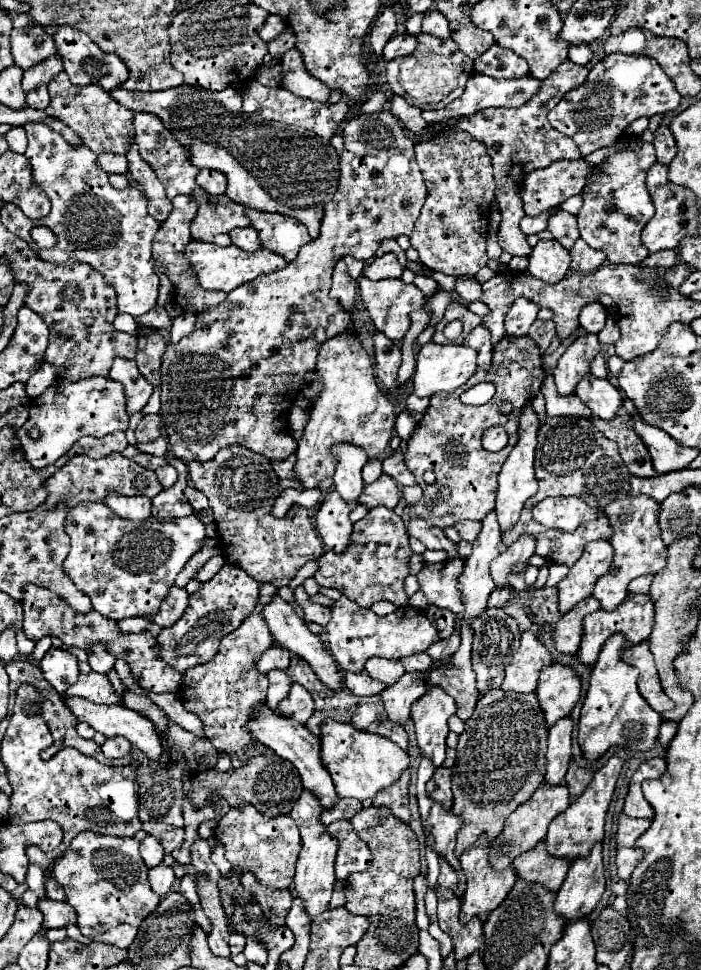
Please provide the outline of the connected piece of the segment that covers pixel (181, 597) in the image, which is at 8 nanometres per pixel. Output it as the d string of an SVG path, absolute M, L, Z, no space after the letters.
M172 586L168 596L164 598L158 614L152 618L158 626L166 628L170 624L174 624L186 610L188 606L188 592L184 588L178 588L178 586Z

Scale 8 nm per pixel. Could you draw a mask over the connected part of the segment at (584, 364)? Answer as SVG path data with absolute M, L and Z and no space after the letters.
M580 332L578 338L568 346L568 350L560 356L558 366L554 368L554 380L558 394L574 394L576 384L590 374L592 358L602 350L598 336Z

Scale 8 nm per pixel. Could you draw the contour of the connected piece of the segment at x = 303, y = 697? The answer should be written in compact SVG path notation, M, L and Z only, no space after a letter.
M294 682L290 694L278 704L276 710L288 718L294 718L300 724L306 724L306 720L314 714L314 700L304 686Z

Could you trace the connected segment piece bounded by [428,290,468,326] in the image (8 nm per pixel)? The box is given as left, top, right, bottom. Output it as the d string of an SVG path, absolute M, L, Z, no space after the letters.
M440 290L434 298L430 298L428 306L430 306L430 312L432 312L432 320L430 320L430 324L432 324L432 326L434 326L436 322L440 322L440 320L442 320L444 310L446 310L452 302L462 302L462 306L468 306L468 302L466 302L466 300L462 300L454 290L452 290L452 292L444 292L444 290Z

